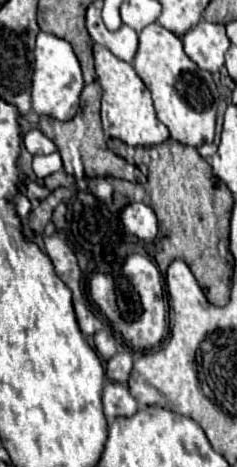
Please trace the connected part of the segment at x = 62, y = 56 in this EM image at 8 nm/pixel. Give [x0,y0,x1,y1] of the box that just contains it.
[32,32,84,120]

